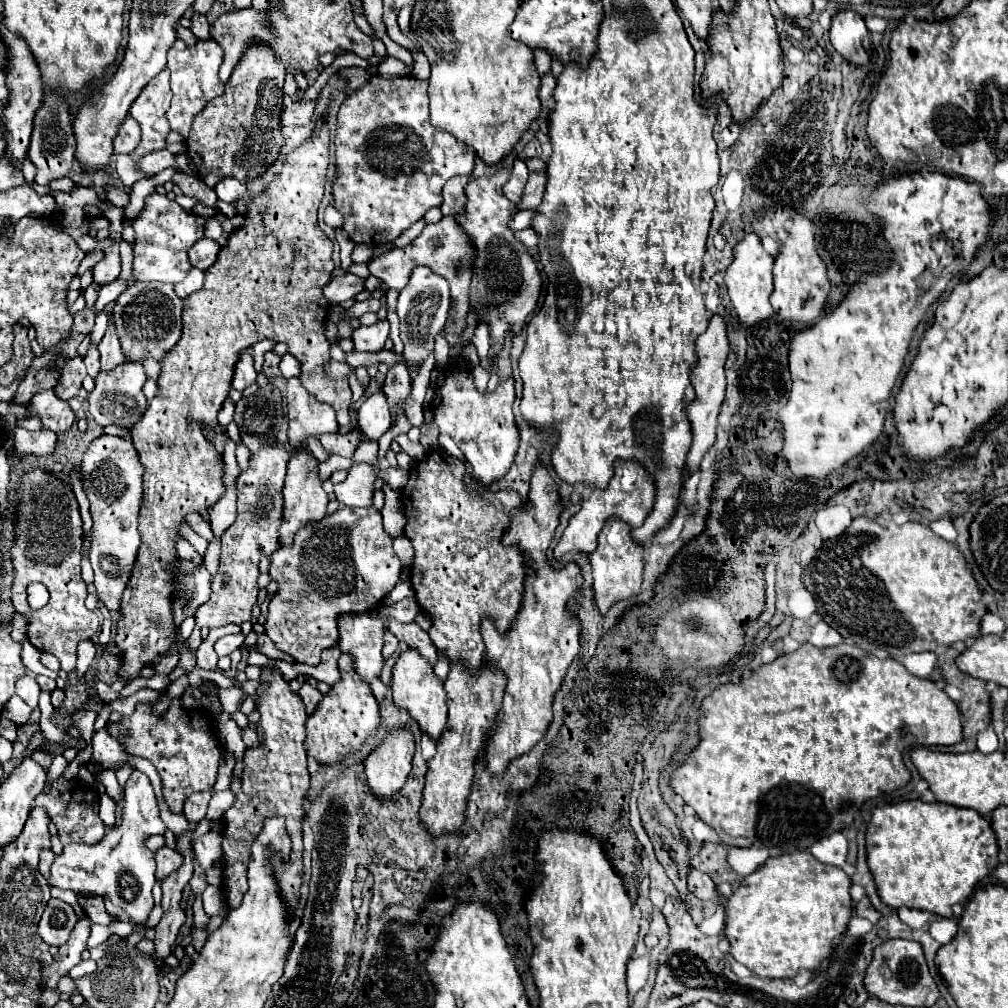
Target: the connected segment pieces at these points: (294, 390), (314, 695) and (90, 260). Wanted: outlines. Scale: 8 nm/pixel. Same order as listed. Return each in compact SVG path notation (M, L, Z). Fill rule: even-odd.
M298 378L286 380L286 402L288 402L288 438L294 450L298 450L310 436L320 436L326 432L338 432L336 412L316 400L306 388L302 388Z
M304 682L302 684L302 688L300 688L300 698L302 698L302 702L304 702L304 706L306 706L306 712L308 714L312 714L314 712L314 708L318 706L318 702L322 700L322 694L314 688L314 686L310 686L308 682Z
M92 252L92 254L86 254L86 258L80 262L80 268L78 268L78 274L82 276L86 270L90 270L90 268L94 268L96 266L96 262L102 258L104 254L102 252Z

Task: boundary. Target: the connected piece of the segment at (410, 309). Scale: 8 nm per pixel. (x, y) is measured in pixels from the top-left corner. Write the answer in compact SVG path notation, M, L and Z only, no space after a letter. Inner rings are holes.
M422 266L414 268L414 272L410 274L410 282L400 292L396 306L400 318L400 338L404 342L404 360L408 362L410 374L414 374L428 356L428 352L434 350L434 336L440 334L440 330L444 328L448 308L450 308L450 290L446 280L436 272L430 272L430 268Z

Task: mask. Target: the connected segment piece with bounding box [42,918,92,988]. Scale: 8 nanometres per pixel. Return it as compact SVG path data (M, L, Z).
M88 918L78 920L76 928L70 934L70 940L58 948L54 962L48 968L42 968L42 988L56 988L60 978L66 976L80 962L80 954L90 936L90 924L92 922Z

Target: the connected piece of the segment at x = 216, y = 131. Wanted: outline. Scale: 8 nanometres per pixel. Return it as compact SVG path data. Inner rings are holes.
M254 42L242 54L238 68L224 84L224 94L206 104L194 118L188 136L188 154L198 166L200 178L214 188L224 176L240 182L256 178L264 168L274 164L284 142L280 134L284 64L270 52L270 44Z

